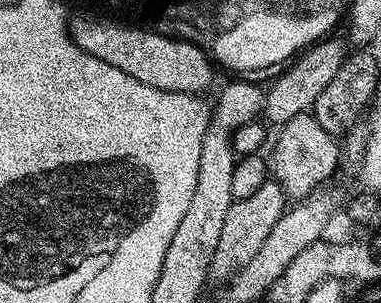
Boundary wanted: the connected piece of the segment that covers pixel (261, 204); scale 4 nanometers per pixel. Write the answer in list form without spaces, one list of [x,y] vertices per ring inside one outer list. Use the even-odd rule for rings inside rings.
[[[275,180],[262,184],[262,188],[258,188],[258,192],[253,192],[251,196],[246,196],[246,200],[233,201],[230,212],[226,212],[222,236],[218,240],[214,260],[208,269],[209,279],[213,283],[227,283],[236,277],[239,270],[246,268],[246,264],[250,264],[250,259],[258,253],[258,248],[262,248],[266,236],[270,236],[270,228],[274,228],[274,224],[278,224],[278,220],[284,215],[285,209],[286,195]]]

